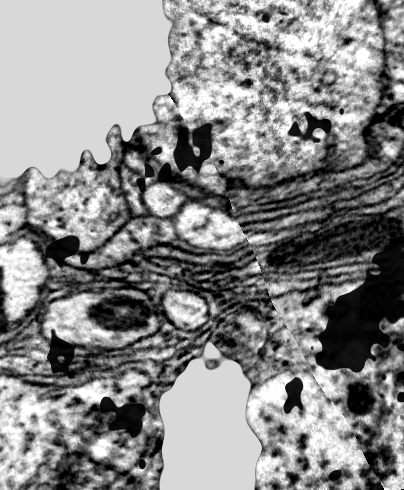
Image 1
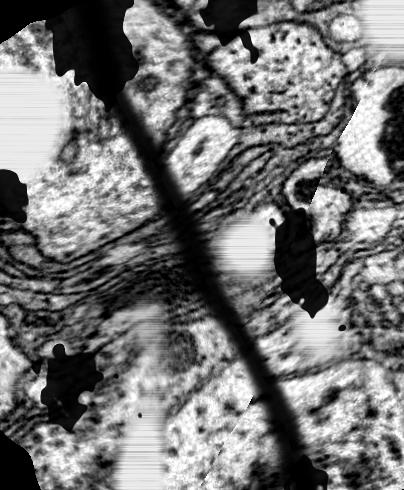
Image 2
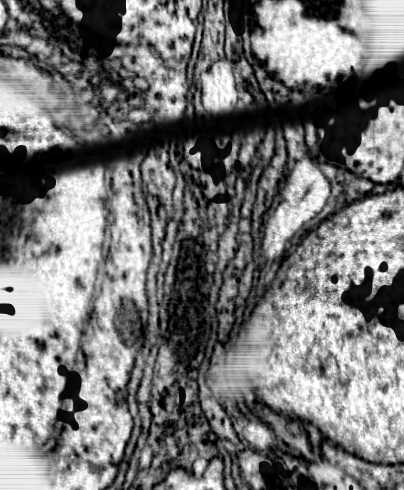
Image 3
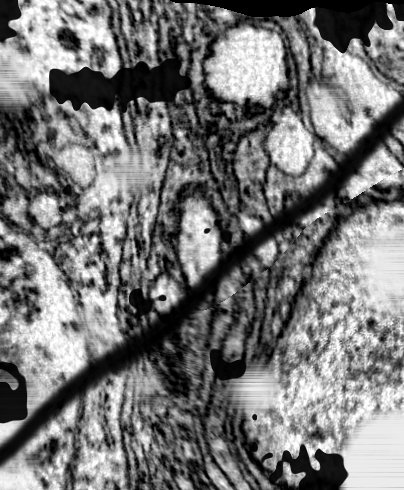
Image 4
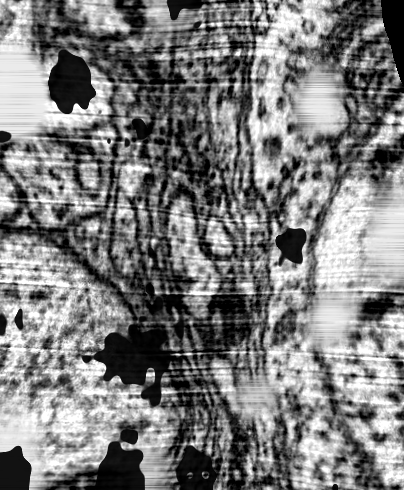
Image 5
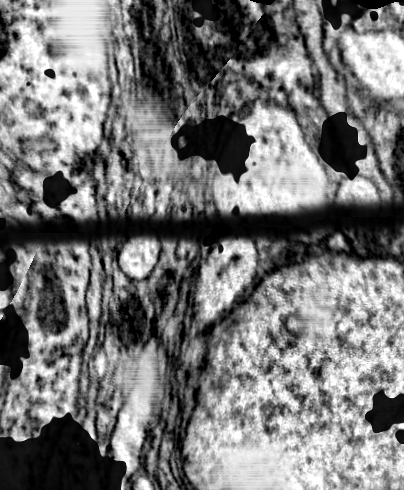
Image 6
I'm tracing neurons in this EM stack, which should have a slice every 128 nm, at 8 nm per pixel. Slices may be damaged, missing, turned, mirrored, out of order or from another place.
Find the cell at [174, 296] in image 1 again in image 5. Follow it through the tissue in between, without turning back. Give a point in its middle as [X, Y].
[219, 244]

